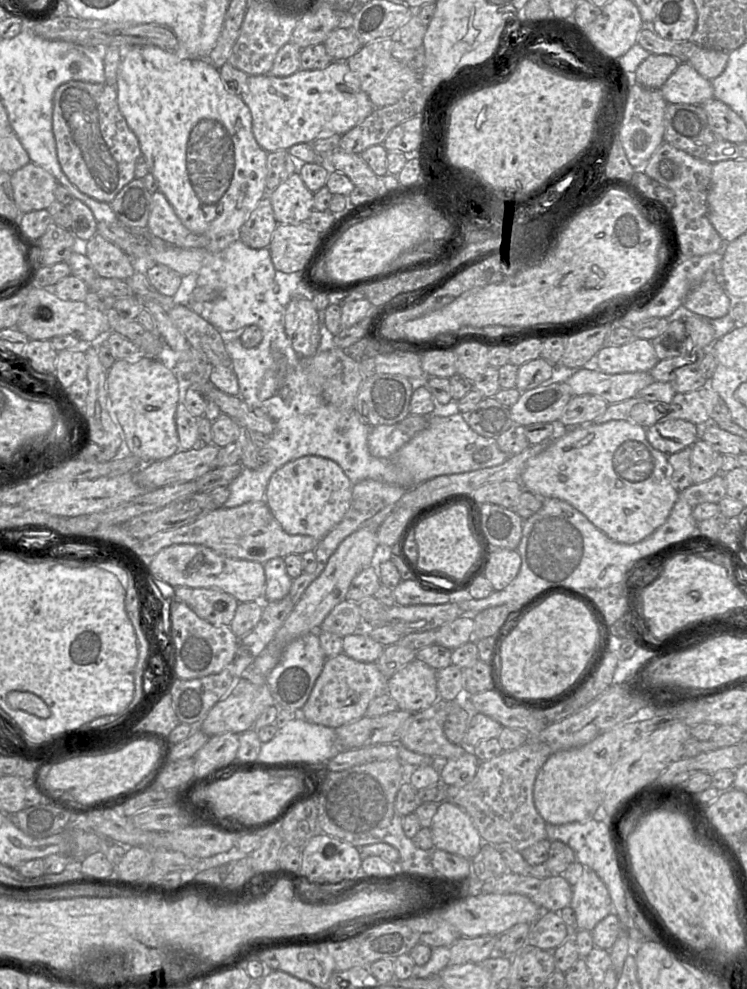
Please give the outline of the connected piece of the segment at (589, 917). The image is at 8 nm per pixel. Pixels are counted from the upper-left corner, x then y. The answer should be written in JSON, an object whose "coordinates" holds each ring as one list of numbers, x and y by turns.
{"coordinates":[[585,867,579,880,572,886,570,907,576,916,577,929,589,932,613,913,608,889,593,870]]}

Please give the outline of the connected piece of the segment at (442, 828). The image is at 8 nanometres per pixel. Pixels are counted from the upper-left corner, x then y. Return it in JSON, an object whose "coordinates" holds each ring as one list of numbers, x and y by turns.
{"coordinates":[[448,801,438,805,430,830,435,849,468,860,479,853,484,843,470,816]]}

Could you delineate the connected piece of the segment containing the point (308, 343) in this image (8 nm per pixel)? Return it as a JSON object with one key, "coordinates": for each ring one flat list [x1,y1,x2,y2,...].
{"coordinates":[[295,296,290,300,285,307,285,332,300,358,308,358,318,352,318,310,311,299]]}

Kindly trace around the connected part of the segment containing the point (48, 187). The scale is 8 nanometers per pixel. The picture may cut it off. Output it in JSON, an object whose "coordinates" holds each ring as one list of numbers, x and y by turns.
{"coordinates":[[32,162,11,173,11,185,15,203,22,214,47,209,56,201,57,180]]}

